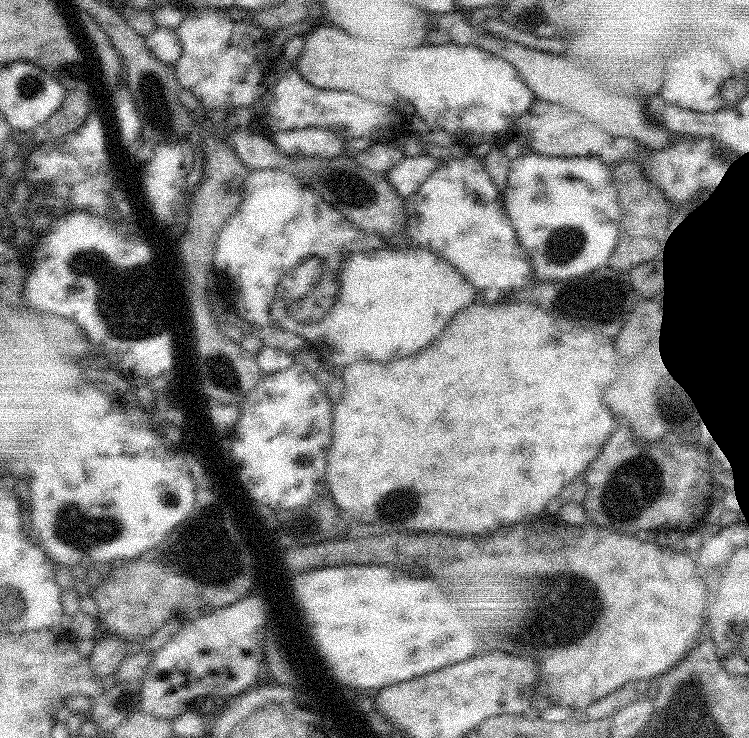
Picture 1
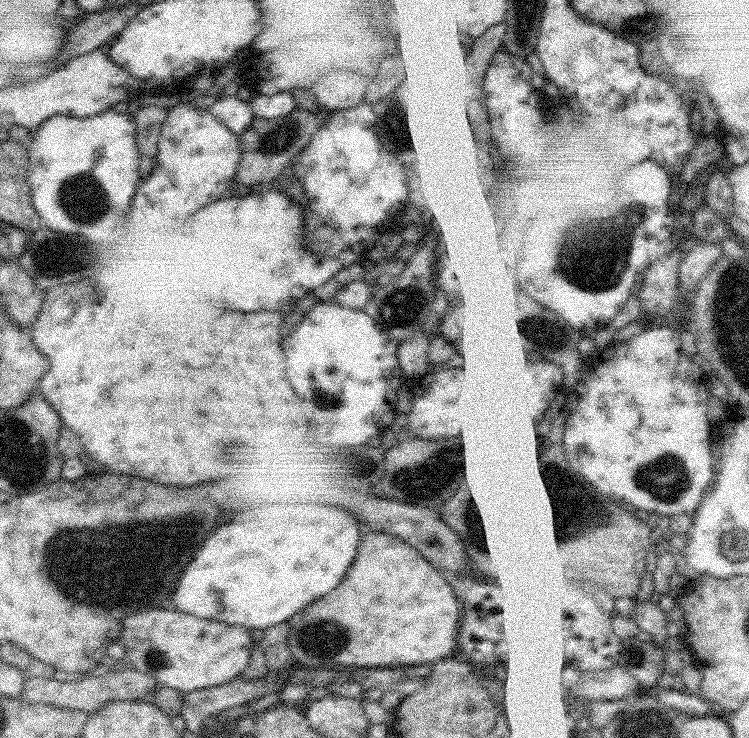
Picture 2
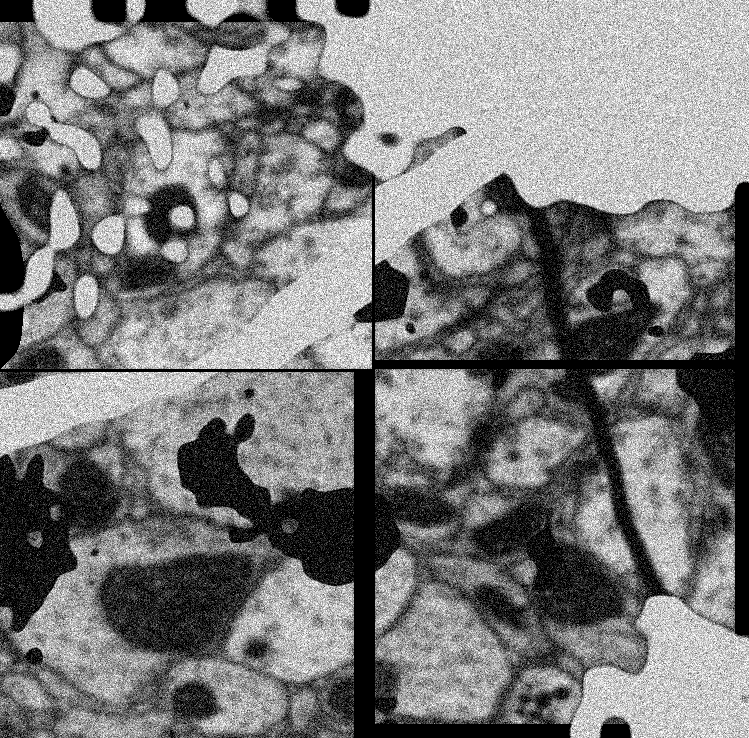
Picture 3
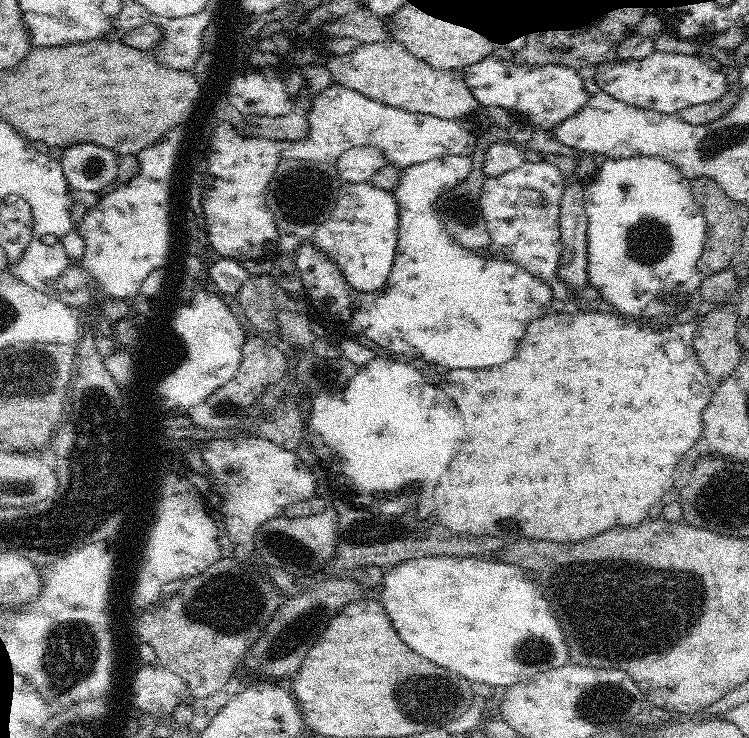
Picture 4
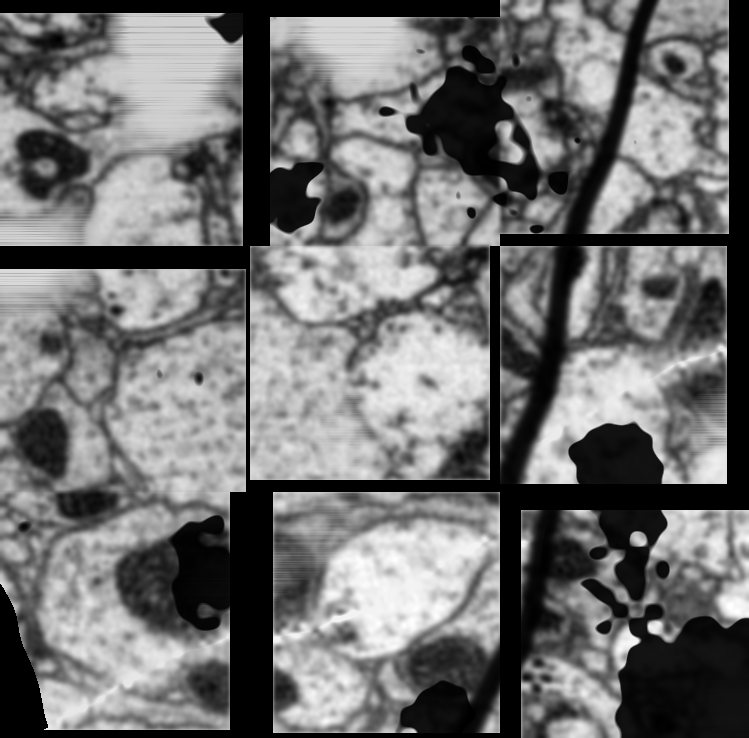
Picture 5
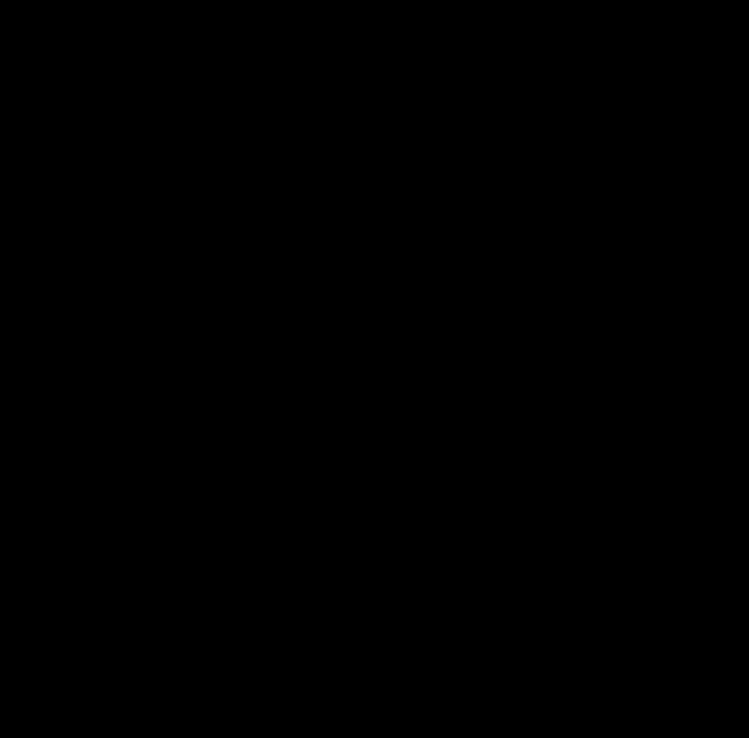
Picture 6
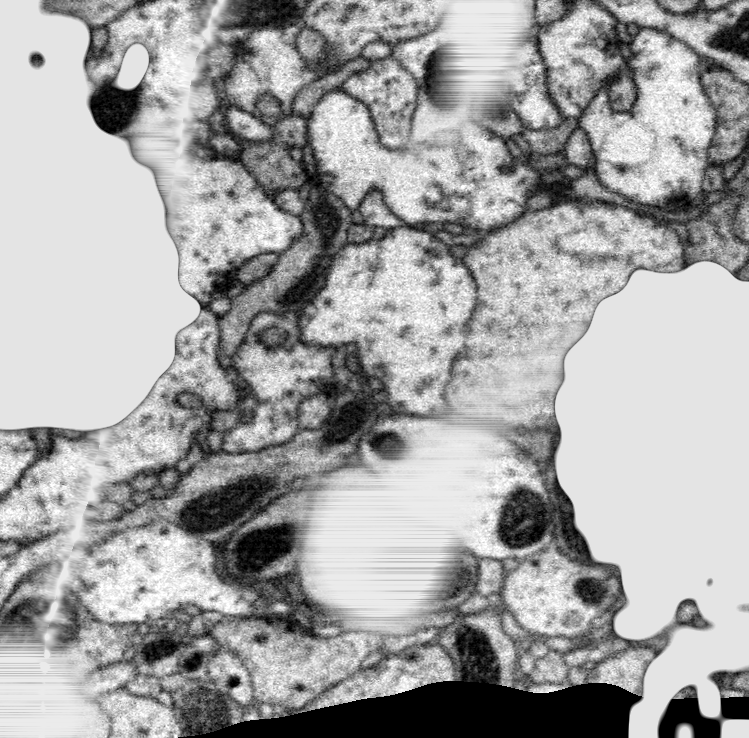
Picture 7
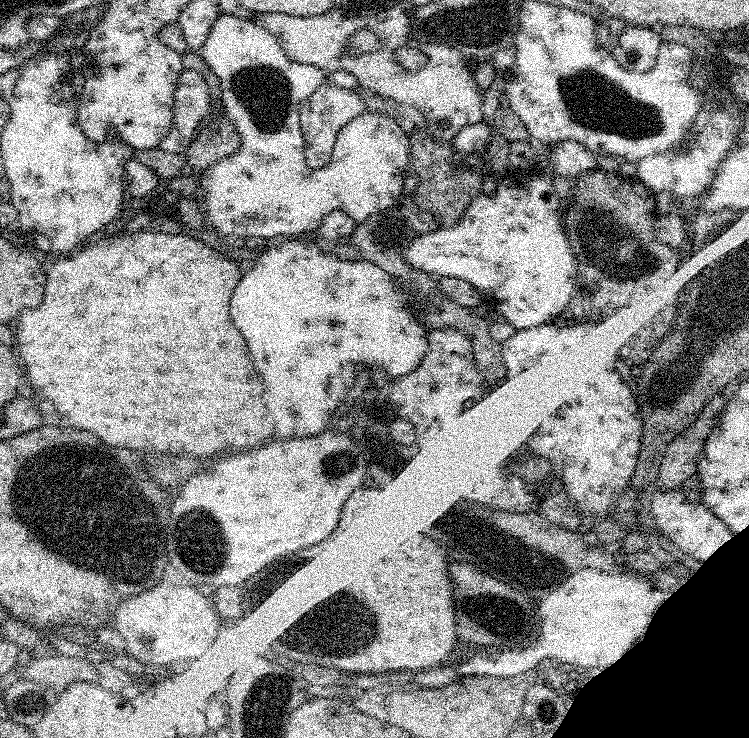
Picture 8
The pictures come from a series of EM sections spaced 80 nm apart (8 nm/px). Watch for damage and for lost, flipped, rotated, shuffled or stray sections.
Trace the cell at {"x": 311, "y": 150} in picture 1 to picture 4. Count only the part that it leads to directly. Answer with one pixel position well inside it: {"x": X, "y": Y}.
{"x": 358, "y": 165}

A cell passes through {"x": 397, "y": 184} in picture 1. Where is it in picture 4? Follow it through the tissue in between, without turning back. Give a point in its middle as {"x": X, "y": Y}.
{"x": 505, "y": 157}

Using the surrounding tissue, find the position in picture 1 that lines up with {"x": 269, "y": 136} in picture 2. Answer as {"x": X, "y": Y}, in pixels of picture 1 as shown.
{"x": 374, "y": 190}

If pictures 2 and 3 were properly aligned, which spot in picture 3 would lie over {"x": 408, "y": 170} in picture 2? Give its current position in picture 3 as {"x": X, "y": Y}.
{"x": 522, "y": 229}

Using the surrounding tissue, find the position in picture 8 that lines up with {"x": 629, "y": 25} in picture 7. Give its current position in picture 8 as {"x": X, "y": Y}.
{"x": 79, "y": 46}

